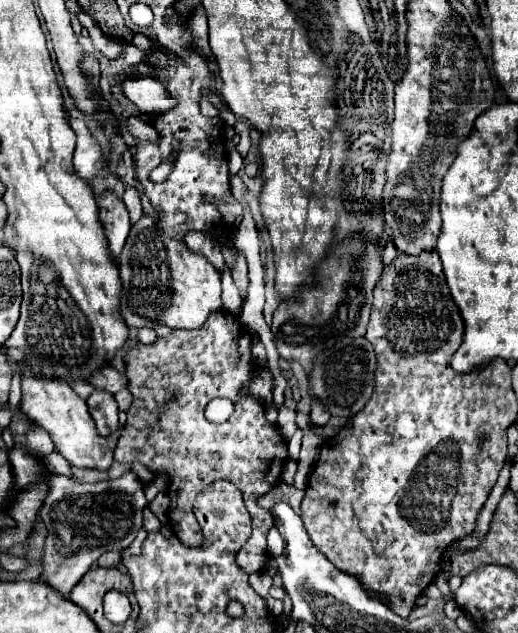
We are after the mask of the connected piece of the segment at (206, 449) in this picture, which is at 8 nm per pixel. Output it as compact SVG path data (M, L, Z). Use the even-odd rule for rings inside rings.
M227 310L213 312L201 330L173 330L153 344L135 344L127 350L123 362L133 402L127 412L127 426L115 446L115 460L139 460L153 474L169 476L167 496L171 504L177 504L169 506L169 520L175 536L185 546L201 544L201 528L191 506L195 496L215 480L233 482L243 492L255 536L241 548L237 562L247 574L263 572L269 562L267 534L273 526L273 514L261 508L257 500L279 482L287 458L287 442L283 442L279 426L267 422L265 408L257 400L237 400L241 384L259 368L251 358L249 330ZM213 398L229 398L235 404L229 422L213 424L205 418L205 406Z

